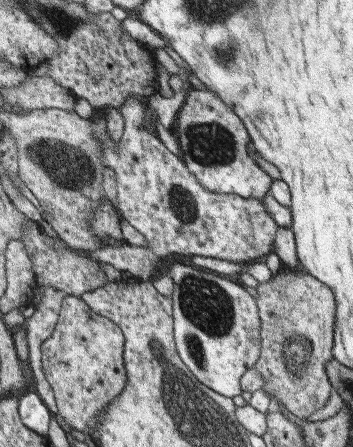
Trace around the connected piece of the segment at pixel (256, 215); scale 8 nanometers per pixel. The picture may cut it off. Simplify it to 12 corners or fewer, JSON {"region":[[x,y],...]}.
{"region":[[118,108],[103,190],[149,246],[91,260],[141,282],[170,253],[245,265],[274,249],[263,199],[207,191],[143,123]]}

